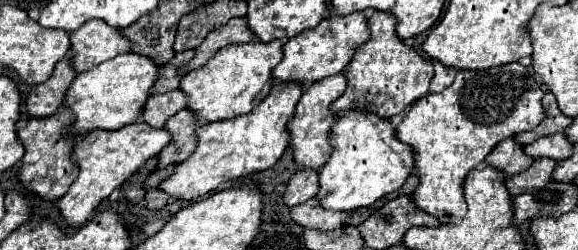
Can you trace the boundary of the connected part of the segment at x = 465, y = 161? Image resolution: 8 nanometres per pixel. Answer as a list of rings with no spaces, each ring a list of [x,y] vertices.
[[[512,62],[498,68],[488,68],[486,72],[458,72],[452,86],[444,88],[438,94],[428,94],[416,100],[410,106],[410,112],[406,114],[404,122],[398,126],[398,138],[410,144],[416,152],[414,172],[420,176],[420,186],[412,194],[416,206],[436,216],[442,224],[462,218],[466,214],[466,200],[462,196],[462,188],[468,172],[472,172],[474,166],[482,164],[488,152],[492,152],[502,140],[518,132],[536,128],[546,118],[542,98],[544,90],[534,80],[532,68],[522,66],[520,62]]]

